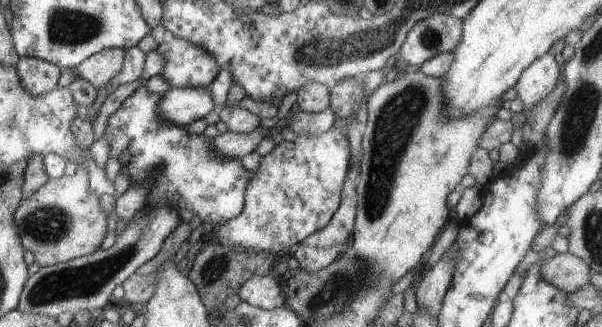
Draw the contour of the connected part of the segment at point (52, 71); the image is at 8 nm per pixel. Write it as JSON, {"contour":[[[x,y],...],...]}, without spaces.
{"contour":[[[20,58],[16,71],[21,84],[33,96],[46,95],[57,87],[61,68],[38,58]]]}

